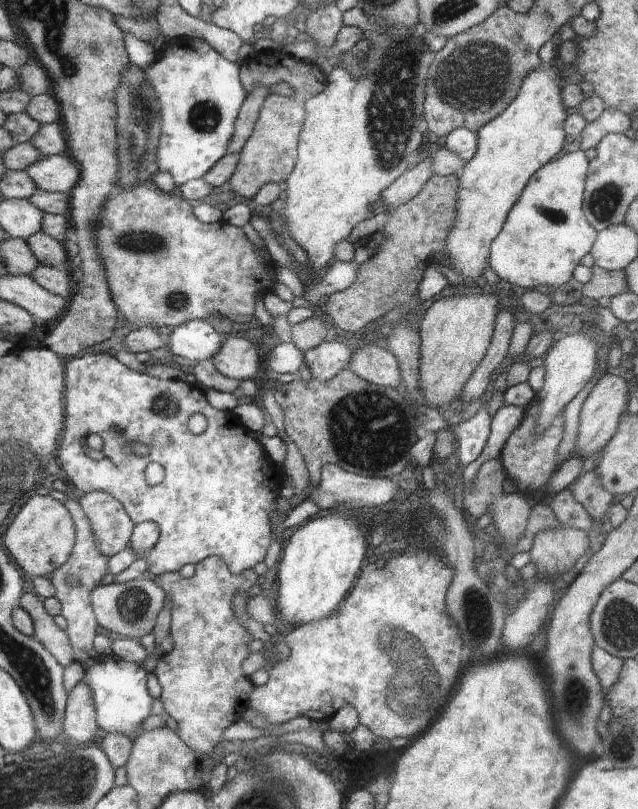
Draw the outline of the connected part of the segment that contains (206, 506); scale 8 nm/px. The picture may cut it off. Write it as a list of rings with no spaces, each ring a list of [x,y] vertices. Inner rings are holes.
[[[86,354],[80,356],[80,358],[71,357],[68,359],[67,366],[67,386],[66,386],[66,430],[64,431],[64,438],[61,440],[58,464],[63,468],[63,478],[68,482],[72,488],[72,492],[76,495],[91,493],[94,491],[102,491],[113,496],[122,504],[125,511],[128,513],[130,520],[135,524],[143,523],[144,521],[155,522],[159,526],[159,539],[156,546],[149,552],[146,557],[148,562],[148,568],[145,572],[150,578],[157,578],[160,575],[165,576],[172,571],[178,571],[185,564],[198,564],[201,560],[207,559],[208,557],[220,557],[229,568],[229,571],[233,575],[242,575],[244,570],[253,568],[258,562],[262,562],[266,556],[268,547],[272,540],[271,529],[272,529],[272,516],[275,513],[275,502],[279,496],[279,482],[284,476],[282,469],[278,469],[274,464],[270,463],[261,448],[261,444],[254,438],[251,432],[245,429],[237,416],[232,412],[219,411],[210,404],[208,404],[204,391],[199,386],[188,384],[182,380],[163,380],[157,377],[151,377],[144,374],[136,374],[136,371],[128,370],[124,364],[120,364],[115,356],[101,354]],[[200,412],[204,414],[208,422],[208,427],[201,434],[194,434],[187,427],[187,422],[190,416]],[[160,430],[166,430],[168,432],[168,444],[162,448],[161,453],[158,455],[153,451],[144,458],[137,458],[134,454],[130,454],[127,450],[130,442],[141,442],[144,444],[150,444],[152,442],[152,436]],[[90,434],[98,434],[102,438],[103,452],[105,453],[104,458],[101,460],[90,459],[84,454],[84,444],[82,440]],[[150,462],[158,462],[164,467],[165,476],[162,483],[151,486],[146,481],[146,475],[144,474],[146,466]]]

